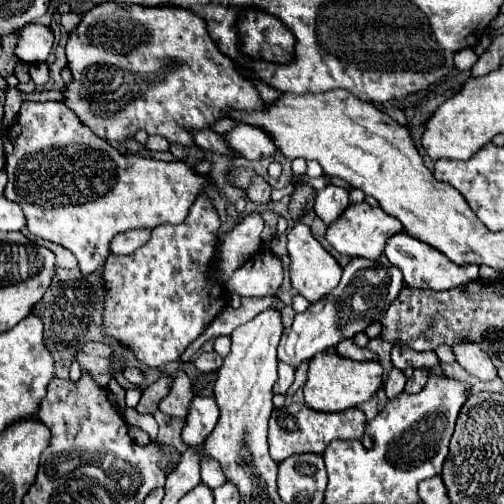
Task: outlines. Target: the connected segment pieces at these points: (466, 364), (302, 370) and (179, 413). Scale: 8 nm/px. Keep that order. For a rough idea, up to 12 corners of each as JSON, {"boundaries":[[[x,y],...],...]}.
{"boundaries":[[[462,340],[454,346],[456,362],[488,382],[494,364],[480,344]],[[309,361],[301,364],[295,372],[291,396],[304,385]],[[180,370],[158,408],[174,418],[186,416],[192,390]]]}

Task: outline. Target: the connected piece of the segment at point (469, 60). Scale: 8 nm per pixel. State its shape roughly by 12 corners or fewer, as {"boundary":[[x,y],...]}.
{"boundary":[[472,48],[456,52],[456,68],[470,70],[478,56]]}

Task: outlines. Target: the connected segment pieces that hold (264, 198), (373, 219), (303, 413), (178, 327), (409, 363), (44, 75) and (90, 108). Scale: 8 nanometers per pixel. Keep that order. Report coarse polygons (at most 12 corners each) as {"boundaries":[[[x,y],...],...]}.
{"boundaries":[[[256,176],[248,198],[256,204],[270,202],[270,184]],[[352,204],[326,240],[344,256],[376,260],[404,226],[380,206]],[[274,408],[268,444],[276,462],[322,454],[330,440],[364,434],[358,408],[326,414]],[[200,194],[104,262],[104,336],[150,368],[228,306]],[[392,348],[392,364],[404,370],[438,366],[436,352]],[[45,62],[29,64],[29,75],[36,85],[49,80]],[[96,4],[66,104],[192,146],[264,100],[192,10]]]}

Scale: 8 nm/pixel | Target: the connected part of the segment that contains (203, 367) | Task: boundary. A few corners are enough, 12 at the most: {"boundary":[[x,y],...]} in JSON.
{"boundary":[[204,352],[194,360],[200,372],[216,372],[224,358],[216,352]]}

